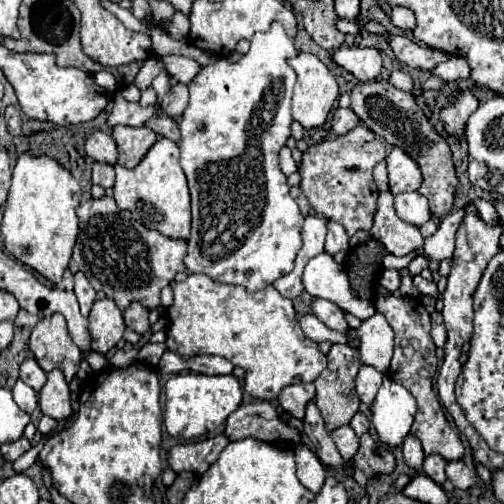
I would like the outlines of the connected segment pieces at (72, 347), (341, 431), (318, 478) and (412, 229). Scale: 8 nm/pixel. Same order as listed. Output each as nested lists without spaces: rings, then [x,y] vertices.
[[[62,314],[42,318],[30,334],[30,352],[44,372],[52,372],[62,364],[66,382],[72,382],[82,360],[80,348],[74,344]]]
[[[340,426],[332,432],[332,440],[344,460],[352,460],[358,452],[358,436],[350,426]]]
[[[306,446],[294,448],[294,456],[296,456],[296,464],[298,464],[300,484],[304,488],[308,488],[310,492],[318,494],[322,490],[322,486],[324,486],[324,480],[326,480],[326,472],[324,472],[320,460]]]
[[[380,192],[370,234],[374,240],[382,242],[390,254],[406,256],[414,250],[420,250],[420,246],[424,244],[424,238],[416,226],[396,216],[392,198],[394,196],[390,192]]]

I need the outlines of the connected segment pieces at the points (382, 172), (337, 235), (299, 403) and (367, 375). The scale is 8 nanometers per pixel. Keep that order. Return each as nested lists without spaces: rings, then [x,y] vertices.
[[[382,160],[382,162],[374,168],[374,182],[376,182],[378,190],[388,190],[388,170],[386,170],[386,160]]]
[[[328,222],[328,234],[326,234],[326,252],[328,254],[338,254],[346,252],[350,248],[350,236],[346,234],[344,226]]]
[[[292,384],[292,386],[286,386],[280,396],[278,396],[278,402],[280,406],[296,416],[296,418],[304,418],[304,408],[306,404],[316,396],[316,390],[314,390],[314,384]]]
[[[360,366],[360,372],[356,376],[356,390],[364,404],[372,404],[374,396],[382,384],[382,374],[372,366]]]

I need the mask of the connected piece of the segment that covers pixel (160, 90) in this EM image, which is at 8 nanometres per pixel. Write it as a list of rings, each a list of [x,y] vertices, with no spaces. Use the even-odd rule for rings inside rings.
[[[162,70],[156,78],[154,78],[154,82],[152,82],[152,88],[156,90],[156,94],[158,94],[158,100],[162,100],[162,96],[170,90],[170,74],[166,72],[166,70]]]

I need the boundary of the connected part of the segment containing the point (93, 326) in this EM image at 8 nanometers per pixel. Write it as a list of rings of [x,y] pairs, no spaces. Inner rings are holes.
[[[110,298],[96,300],[88,320],[90,320],[90,336],[92,336],[90,346],[94,352],[100,352],[100,354],[106,354],[108,350],[112,350],[120,342],[126,330],[122,312]]]

